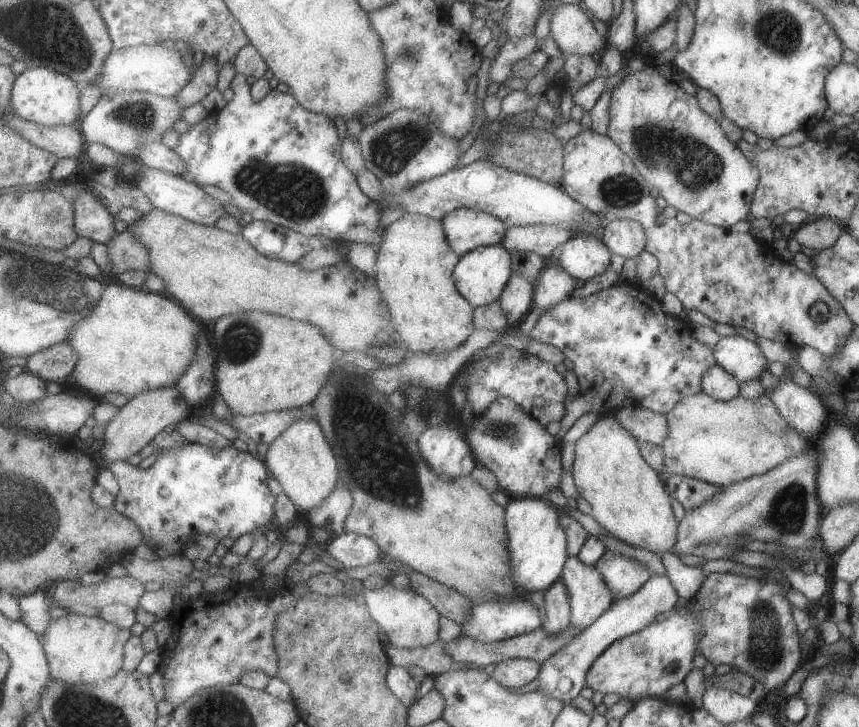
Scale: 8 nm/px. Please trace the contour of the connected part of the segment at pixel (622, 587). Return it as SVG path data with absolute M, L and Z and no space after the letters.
M607 550L595 565L597 572L613 592L614 602L633 596L651 578L640 562Z

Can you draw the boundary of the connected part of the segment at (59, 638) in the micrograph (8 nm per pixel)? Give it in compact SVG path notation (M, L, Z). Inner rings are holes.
M70 613L59 620L52 620L50 629L45 635L44 644L53 670L53 678L71 684L102 683L114 679L125 668L126 646L133 638L132 630L119 628L101 617L90 617Z

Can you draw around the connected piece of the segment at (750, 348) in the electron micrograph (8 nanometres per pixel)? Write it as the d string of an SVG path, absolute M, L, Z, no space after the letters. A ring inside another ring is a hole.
M741 335L722 337L713 349L716 363L739 383L761 378L768 370L768 360L756 342Z

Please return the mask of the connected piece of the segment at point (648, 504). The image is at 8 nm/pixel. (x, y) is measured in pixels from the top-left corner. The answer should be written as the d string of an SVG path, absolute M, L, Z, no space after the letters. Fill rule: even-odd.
M610 412L609 414L604 414L601 416L600 420L592 426L592 429L589 432L586 432L576 443L576 462L574 468L574 476L577 484L578 493L580 497L586 499L590 506L592 507L591 516L602 526L602 529L605 529L612 537L615 537L619 541L623 541L628 545L633 545L634 548L646 549L657 555L662 555L665 553L674 553L674 548L677 542L679 522L674 516L672 510L672 498L671 495L667 492L666 486L664 484L663 476L660 475L652 466L644 460L641 454L640 445L637 444L636 438L628 429L624 428L620 422L618 422L614 413Z

